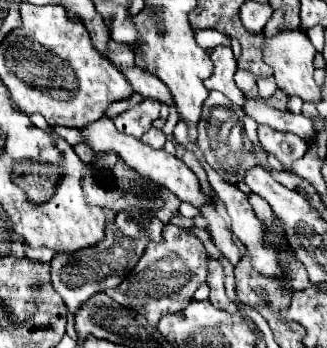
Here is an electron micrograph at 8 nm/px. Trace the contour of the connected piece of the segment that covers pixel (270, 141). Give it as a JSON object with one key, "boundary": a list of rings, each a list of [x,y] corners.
{"boundary":[[[257,126],[257,134],[259,134],[261,146],[269,154],[273,154],[279,162],[283,162],[287,170],[291,168],[295,160],[299,160],[307,152],[307,144],[299,140],[299,136],[277,132],[269,126]]]}

